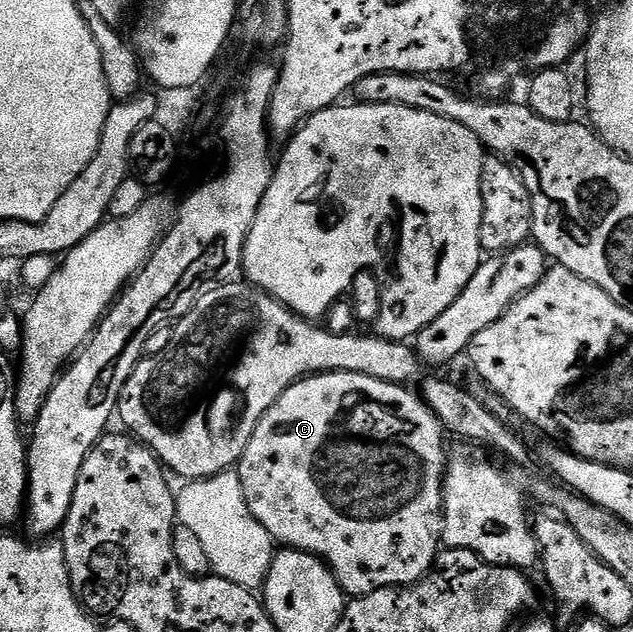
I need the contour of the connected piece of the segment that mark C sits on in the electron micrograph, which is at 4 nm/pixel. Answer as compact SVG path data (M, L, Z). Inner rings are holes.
M331 371L319 375L311 375L292 383L284 393L263 413L259 425L255 425L255 433L251 433L251 441L247 441L247 449L243 449L243 457L235 468L239 481L243 485L243 497L247 501L247 509L267 529L267 533L282 548L294 551L308 551L317 556L326 567L333 572L337 583L346 596L356 597L375 593L375 589L384 587L408 587L418 580L424 579L433 570L433 563L442 550L441 529L443 526L443 488L445 486L445 437L447 430L439 417L427 404L420 394L409 392L405 385L397 385L393 391L393 411L376 403L373 399L365 399L361 391L357 391L359 376L350 371Z

